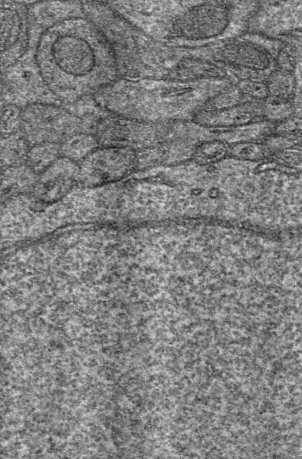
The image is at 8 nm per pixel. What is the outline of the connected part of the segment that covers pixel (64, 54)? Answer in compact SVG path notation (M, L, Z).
M86 17L65 19L47 29L40 38L36 61L44 82L61 104L74 103L119 78L109 43Z

